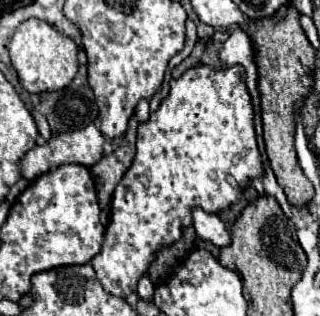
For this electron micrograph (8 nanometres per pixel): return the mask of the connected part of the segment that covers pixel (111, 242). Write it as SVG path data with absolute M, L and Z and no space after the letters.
M196 66L182 78L172 80L170 86L170 96L162 102L160 110L152 112L150 120L138 126L136 158L128 174L116 186L102 252L92 264L104 290L120 298L126 298L136 290L138 278L148 270L160 246L176 242L182 236L182 230L192 224L190 210L194 206L200 206L206 212L224 210L240 198L240 188L246 186L252 176L262 176L262 160L254 136L254 112L242 66L220 72L210 66Z

